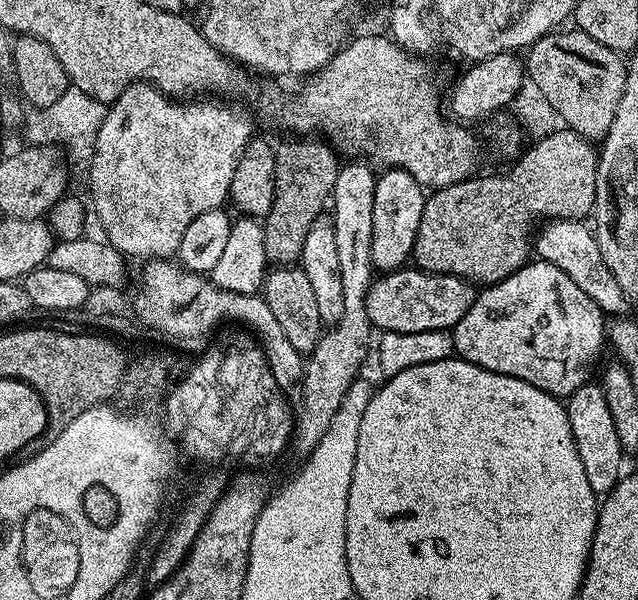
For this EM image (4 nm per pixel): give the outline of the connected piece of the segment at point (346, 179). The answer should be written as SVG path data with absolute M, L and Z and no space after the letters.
M355 158L350 162L344 163L339 169L337 174L337 182L333 186L331 191L331 198L329 201L330 211L335 211L329 216L330 224L333 228L334 241L337 242L337 253L338 253L338 265L341 272L341 285L342 293L344 294L344 314L341 315L341 320L336 322L330 330L324 331L323 337L317 342L317 346L309 354L309 359L306 361L303 369L303 378L301 381L301 389L303 388L303 397L299 400L299 416L297 412L297 419L293 424L294 435L299 435L299 448L303 451L303 454L310 454L313 449L317 446L317 442L321 442L321 434L325 434L325 430L329 430L329 422L333 422L333 414L337 413L338 407L341 406L342 399L345 398L346 391L349 390L350 384L353 383L360 375L359 367L363 364L363 359L367 356L367 351L372 351L373 348L373 329L371 326L371 319L369 318L367 311L365 310L365 298L369 294L369 286L373 277L376 275L377 269L373 262L373 250L371 249L371 243L373 242L373 190L375 189L375 182L377 179L377 172L370 163L364 162L362 159Z

